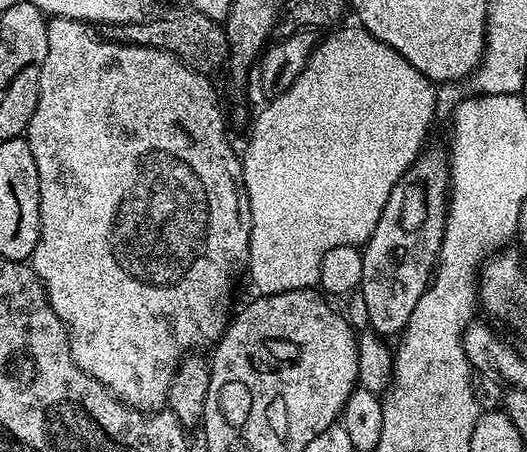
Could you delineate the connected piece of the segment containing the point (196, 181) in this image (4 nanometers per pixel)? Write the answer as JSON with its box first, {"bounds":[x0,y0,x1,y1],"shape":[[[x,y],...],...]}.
{"bounds":[26,17,252,412],"shape":[[[49,17],[47,23],[48,51],[40,73],[38,104],[26,131],[30,152],[34,152],[38,164],[40,181],[40,239],[30,265],[40,277],[54,312],[58,312],[68,327],[70,348],[78,368],[107,386],[120,401],[137,410],[155,412],[167,403],[170,380],[181,360],[199,351],[199,346],[211,347],[219,342],[228,327],[228,297],[232,294],[236,269],[247,263],[252,227],[248,193],[244,191],[242,158],[228,143],[228,130],[224,127],[226,114],[220,111],[220,98],[207,73],[192,70],[170,51],[105,41],[97,27],[87,22]]]}

